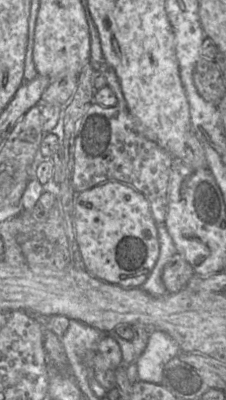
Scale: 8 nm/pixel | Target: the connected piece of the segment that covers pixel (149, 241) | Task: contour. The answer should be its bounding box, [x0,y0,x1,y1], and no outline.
[74,181,160,288]

